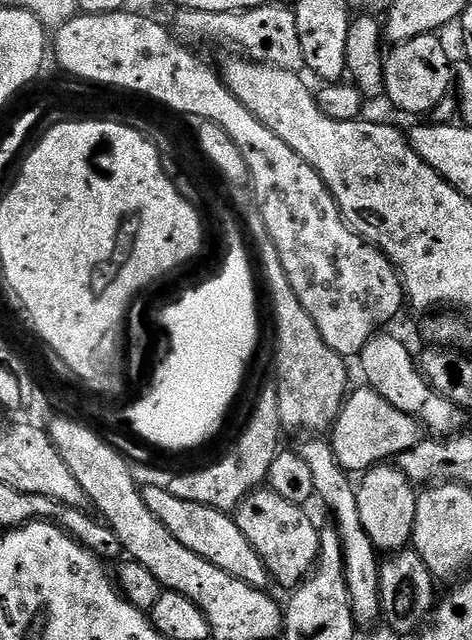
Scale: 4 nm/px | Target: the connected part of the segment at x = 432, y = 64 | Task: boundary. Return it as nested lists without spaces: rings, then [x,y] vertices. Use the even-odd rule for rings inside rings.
[[[438,34],[413,37],[404,43],[396,43],[386,52],[383,60],[385,85],[383,95],[399,111],[407,115],[426,116],[440,101],[448,98],[453,87],[451,59],[443,48]]]

